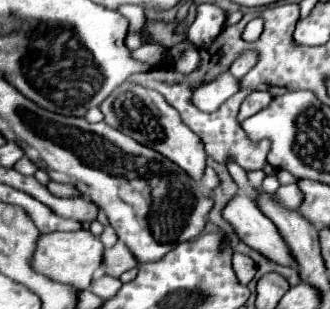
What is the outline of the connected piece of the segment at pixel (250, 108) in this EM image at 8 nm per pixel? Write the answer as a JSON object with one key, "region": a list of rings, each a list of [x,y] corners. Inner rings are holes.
{"region":[[[254,91],[250,97],[246,97],[242,101],[242,107],[240,107],[240,113],[238,113],[238,121],[244,121],[250,115],[262,111],[264,107],[270,105],[270,101],[272,101],[272,95],[268,91],[264,91],[264,93],[262,91]]]}

